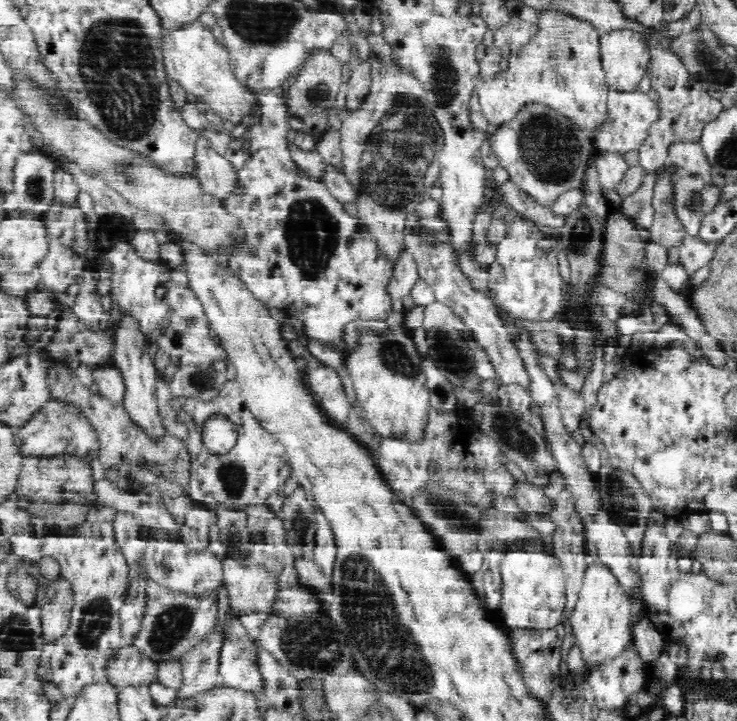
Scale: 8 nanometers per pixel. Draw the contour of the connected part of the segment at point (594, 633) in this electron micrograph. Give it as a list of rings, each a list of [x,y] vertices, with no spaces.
[[[595,561],[588,565],[584,572],[577,605],[570,617],[586,668],[591,668],[599,659],[614,658],[628,642],[632,641],[630,618],[632,618],[630,598],[617,575],[613,573],[612,567]]]

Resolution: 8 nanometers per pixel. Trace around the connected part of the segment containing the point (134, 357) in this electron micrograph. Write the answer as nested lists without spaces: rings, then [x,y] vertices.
[[[123,318],[121,325],[116,331],[115,362],[112,364],[121,372],[123,382],[125,383],[125,396],[122,405],[130,420],[146,433],[152,441],[160,441],[166,438],[167,430],[164,426],[162,417],[157,405],[157,373],[154,368],[153,357],[149,355],[149,342],[140,333],[135,322],[130,318]]]

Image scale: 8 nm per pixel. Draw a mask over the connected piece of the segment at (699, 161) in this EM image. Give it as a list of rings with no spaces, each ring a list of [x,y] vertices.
[[[672,142],[668,146],[666,158],[668,165],[679,167],[681,172],[706,176],[712,173],[708,159],[702,152],[699,143]]]

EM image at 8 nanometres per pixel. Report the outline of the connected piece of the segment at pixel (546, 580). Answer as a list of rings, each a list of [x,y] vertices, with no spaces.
[[[549,551],[545,554],[542,552],[508,552],[501,562],[501,573],[503,594],[495,617],[497,620],[502,620],[503,627],[508,626],[506,629],[513,633],[514,631],[545,631],[560,624],[566,604],[566,593],[564,593],[564,574],[559,566],[558,558],[554,558]]]

